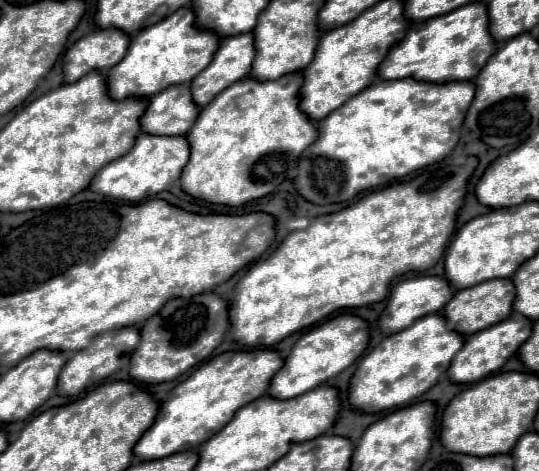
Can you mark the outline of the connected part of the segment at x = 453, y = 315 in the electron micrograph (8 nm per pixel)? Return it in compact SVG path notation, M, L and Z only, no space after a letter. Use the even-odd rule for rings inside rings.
M487 280L465 290L457 290L449 300L449 304L445 304L443 316L455 332L469 336L473 332L479 332L481 328L489 328L489 324L497 324L509 318L513 312L513 296L515 296L515 286L511 280Z

